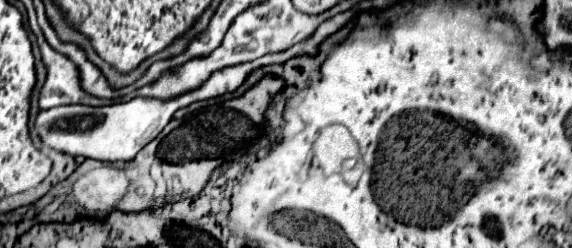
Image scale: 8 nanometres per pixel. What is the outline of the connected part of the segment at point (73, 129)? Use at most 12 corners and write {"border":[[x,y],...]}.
{"border":[[288,50],[216,70],[174,98],[42,110],[44,146],[130,162],[192,102],[234,92],[254,68],[312,54]]}

